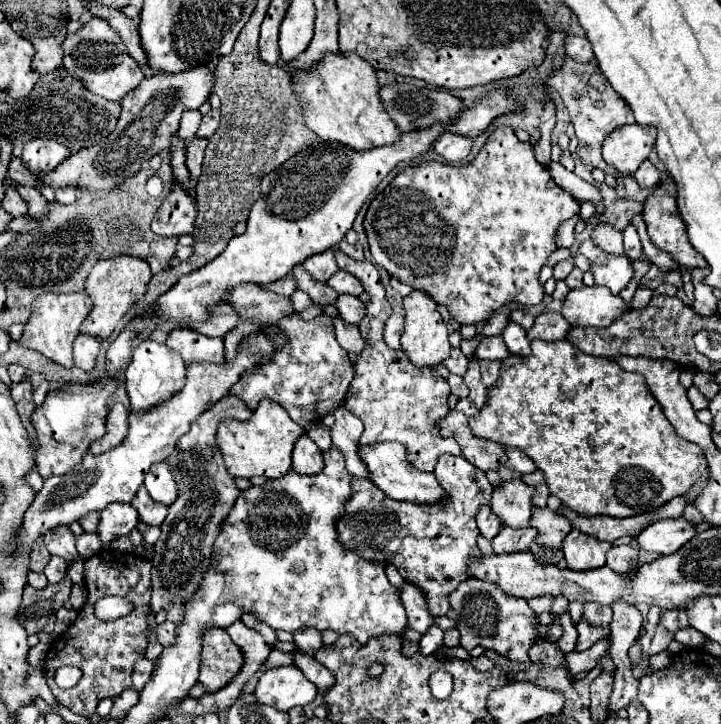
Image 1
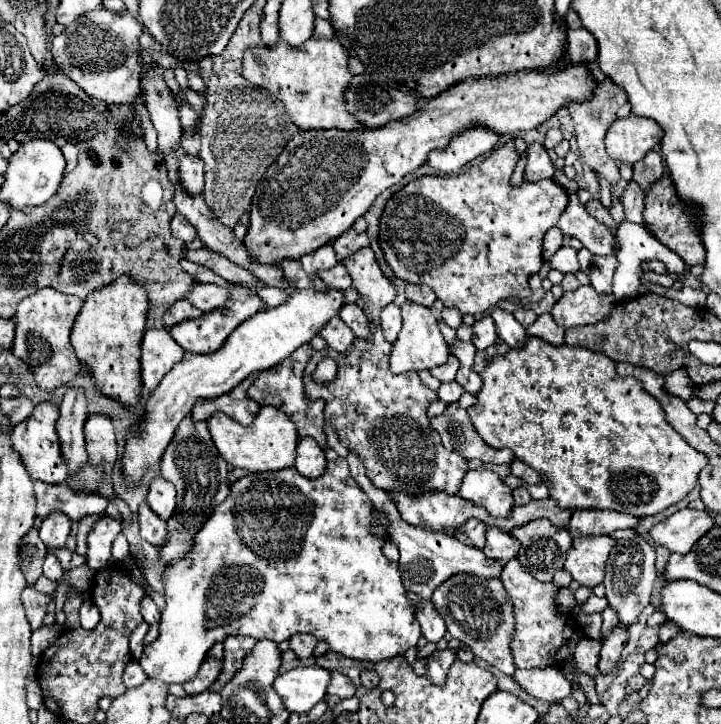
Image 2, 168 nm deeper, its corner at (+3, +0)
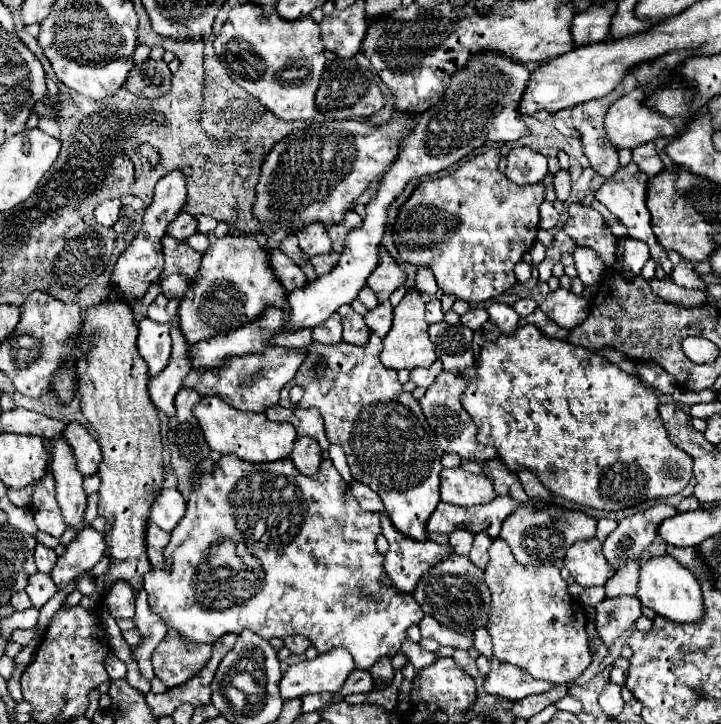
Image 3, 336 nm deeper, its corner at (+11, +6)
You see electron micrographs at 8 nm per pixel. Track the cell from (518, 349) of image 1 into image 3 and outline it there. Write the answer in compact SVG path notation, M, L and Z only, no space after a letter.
M492 303L492 305L488 307L488 313L490 313L490 321L492 321L494 325L498 325L502 333L514 333L514 331L516 331L518 321L520 321L520 315L518 315L510 305Z

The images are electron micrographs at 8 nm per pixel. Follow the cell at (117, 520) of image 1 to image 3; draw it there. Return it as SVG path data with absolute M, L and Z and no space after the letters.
M86 527L80 531L76 539L66 547L64 555L58 557L58 563L50 573L56 587L64 589L72 579L90 571L104 557L104 549L104 539L96 529Z

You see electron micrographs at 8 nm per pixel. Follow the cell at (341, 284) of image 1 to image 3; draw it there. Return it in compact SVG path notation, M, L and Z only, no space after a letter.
M332 251L332 253L328 253L328 255L318 255L318 257L312 257L312 265L314 265L314 269L316 269L316 275L320 277L320 275L328 273L328 271L336 265L338 257L340 257L340 255L338 255L336 251Z

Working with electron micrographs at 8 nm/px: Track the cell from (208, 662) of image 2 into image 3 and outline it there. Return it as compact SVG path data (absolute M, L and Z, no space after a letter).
M168 631L152 653L154 673L168 689L182 685L208 663L210 651L210 645L188 645L188 641L180 641L180 633Z

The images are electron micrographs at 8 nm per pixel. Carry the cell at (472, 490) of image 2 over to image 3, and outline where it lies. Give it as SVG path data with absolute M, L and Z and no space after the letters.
M454 467L442 469L440 473L440 497L444 503L450 505L472 507L486 505L496 495L490 479L486 479L484 475L466 473L462 467Z

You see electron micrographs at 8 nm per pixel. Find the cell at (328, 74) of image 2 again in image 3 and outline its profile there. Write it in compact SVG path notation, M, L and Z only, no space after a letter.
M252 1L240 3L228 13L222 33L216 35L214 51L230 79L278 119L312 119L318 113L314 93L326 69L326 57L320 27L310 15L300 17L300 21L280 21L276 11L264 15L260 5L252 5Z

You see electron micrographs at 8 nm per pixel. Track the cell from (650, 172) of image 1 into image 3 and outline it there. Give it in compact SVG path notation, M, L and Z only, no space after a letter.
M646 143L646 145L636 147L632 151L632 159L636 161L636 165L640 165L640 171L644 171L648 177L654 177L664 169L664 163L660 161L654 143Z

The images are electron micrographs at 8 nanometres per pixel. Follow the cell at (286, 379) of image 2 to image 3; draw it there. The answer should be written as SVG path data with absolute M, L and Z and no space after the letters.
M274 405L274 407L270 407L266 411L266 415L272 421L292 423L298 437L304 437L304 435L314 437L320 443L322 451L326 451L330 447L330 443L326 439L326 433L324 433L324 423L322 423L322 417L320 417L318 409L284 409L284 407Z

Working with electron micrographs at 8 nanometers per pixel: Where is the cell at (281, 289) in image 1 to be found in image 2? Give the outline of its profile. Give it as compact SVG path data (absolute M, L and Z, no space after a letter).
M202 247L198 251L186 249L184 257L198 265L206 263L206 267L210 267L214 273L224 277L228 283L240 283L246 287L264 287L264 283L260 283L260 279L252 279L252 275L248 275L248 271L244 271L244 267L224 259L224 255L216 255L216 251L208 251L208 247Z

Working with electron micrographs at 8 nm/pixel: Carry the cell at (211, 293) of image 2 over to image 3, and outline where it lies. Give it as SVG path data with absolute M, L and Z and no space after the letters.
M168 275L160 283L162 295L166 295L168 299L182 299L186 295L188 285L190 285L190 279L184 275Z

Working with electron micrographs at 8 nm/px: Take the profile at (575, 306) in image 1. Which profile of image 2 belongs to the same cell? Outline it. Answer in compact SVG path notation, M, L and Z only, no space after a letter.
M580 285L576 291L564 293L556 301L552 315L556 323L564 329L578 325L594 325L610 315L614 303L614 295L600 295L590 285Z

